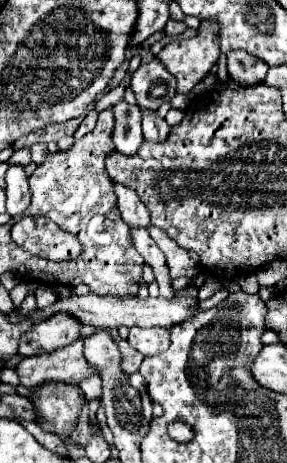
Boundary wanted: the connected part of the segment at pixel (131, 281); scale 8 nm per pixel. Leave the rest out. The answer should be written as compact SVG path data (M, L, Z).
M105 110L99 114L97 126L91 134L77 140L67 152L49 154L47 160L31 174L31 204L27 216L47 216L61 230L77 234L83 242L83 254L71 262L47 262L37 260L39 270L31 274L17 274L23 282L39 282L45 286L77 286L87 284L93 294L99 296L137 296L143 258L135 252L129 226L117 212L117 196L113 182L105 172L105 156L115 152L111 140L113 114Z

